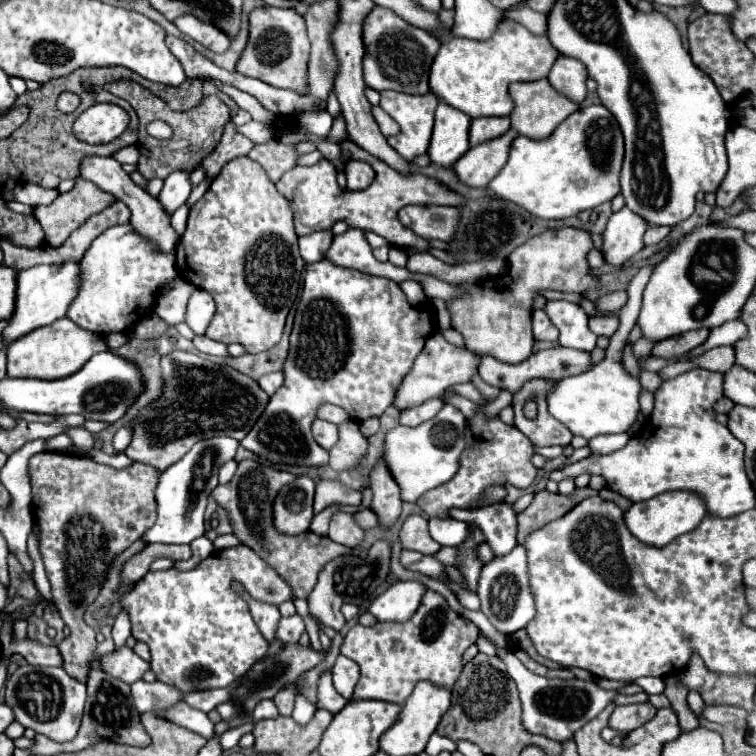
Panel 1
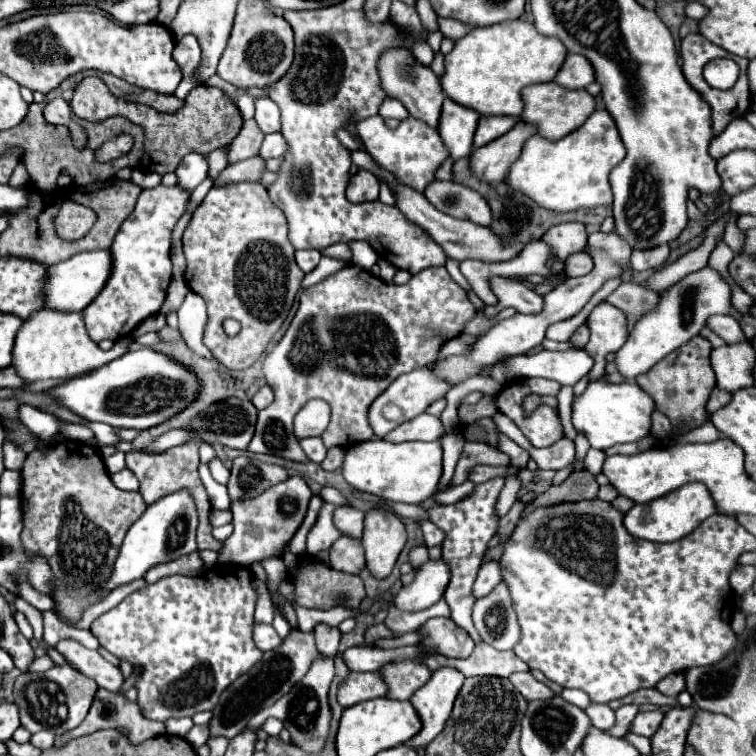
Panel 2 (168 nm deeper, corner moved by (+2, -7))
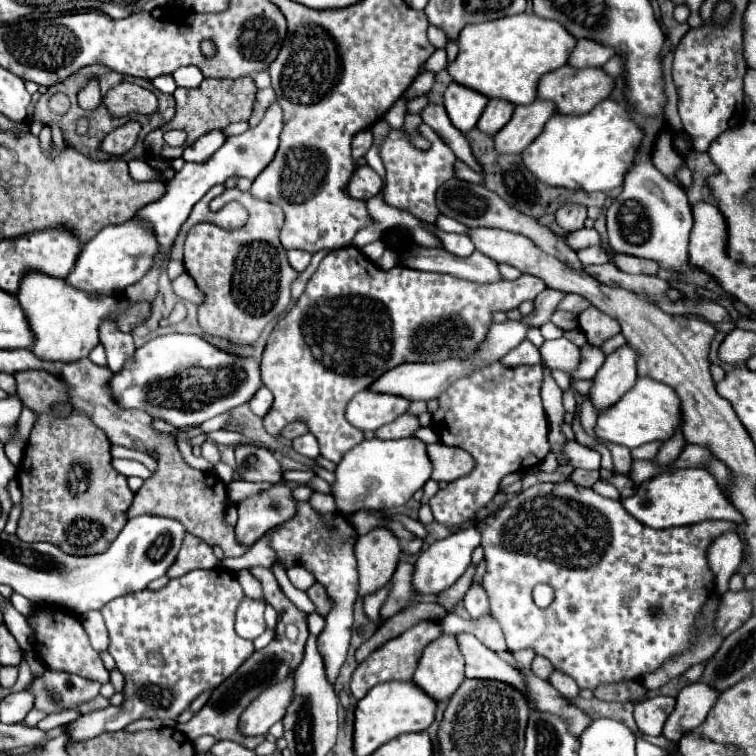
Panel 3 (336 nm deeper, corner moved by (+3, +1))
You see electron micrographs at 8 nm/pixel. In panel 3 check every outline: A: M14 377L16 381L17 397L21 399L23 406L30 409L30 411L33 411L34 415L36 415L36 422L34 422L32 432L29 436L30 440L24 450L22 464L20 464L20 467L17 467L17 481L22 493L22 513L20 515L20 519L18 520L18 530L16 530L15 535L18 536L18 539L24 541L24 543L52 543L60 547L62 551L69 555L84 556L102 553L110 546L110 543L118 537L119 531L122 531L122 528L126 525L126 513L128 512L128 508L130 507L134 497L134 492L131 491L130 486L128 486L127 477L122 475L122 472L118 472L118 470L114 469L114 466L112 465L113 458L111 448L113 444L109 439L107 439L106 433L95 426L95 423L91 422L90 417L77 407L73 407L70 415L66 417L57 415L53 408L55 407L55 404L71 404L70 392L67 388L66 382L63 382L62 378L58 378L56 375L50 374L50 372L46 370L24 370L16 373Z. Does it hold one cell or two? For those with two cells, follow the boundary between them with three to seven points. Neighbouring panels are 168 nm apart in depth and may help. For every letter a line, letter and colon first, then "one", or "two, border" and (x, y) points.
A: one

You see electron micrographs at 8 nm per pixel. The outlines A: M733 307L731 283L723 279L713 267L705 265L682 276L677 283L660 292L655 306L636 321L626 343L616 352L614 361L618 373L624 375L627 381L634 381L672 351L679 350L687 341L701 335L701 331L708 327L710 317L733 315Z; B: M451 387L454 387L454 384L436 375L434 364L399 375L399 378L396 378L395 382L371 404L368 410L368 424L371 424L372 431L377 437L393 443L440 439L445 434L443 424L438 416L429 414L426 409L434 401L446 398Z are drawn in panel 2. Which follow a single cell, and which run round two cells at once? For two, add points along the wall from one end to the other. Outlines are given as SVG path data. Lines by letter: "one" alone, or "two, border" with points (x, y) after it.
A: one
B: two, border (425, 412), (423, 411), (402, 422), (383, 437)

